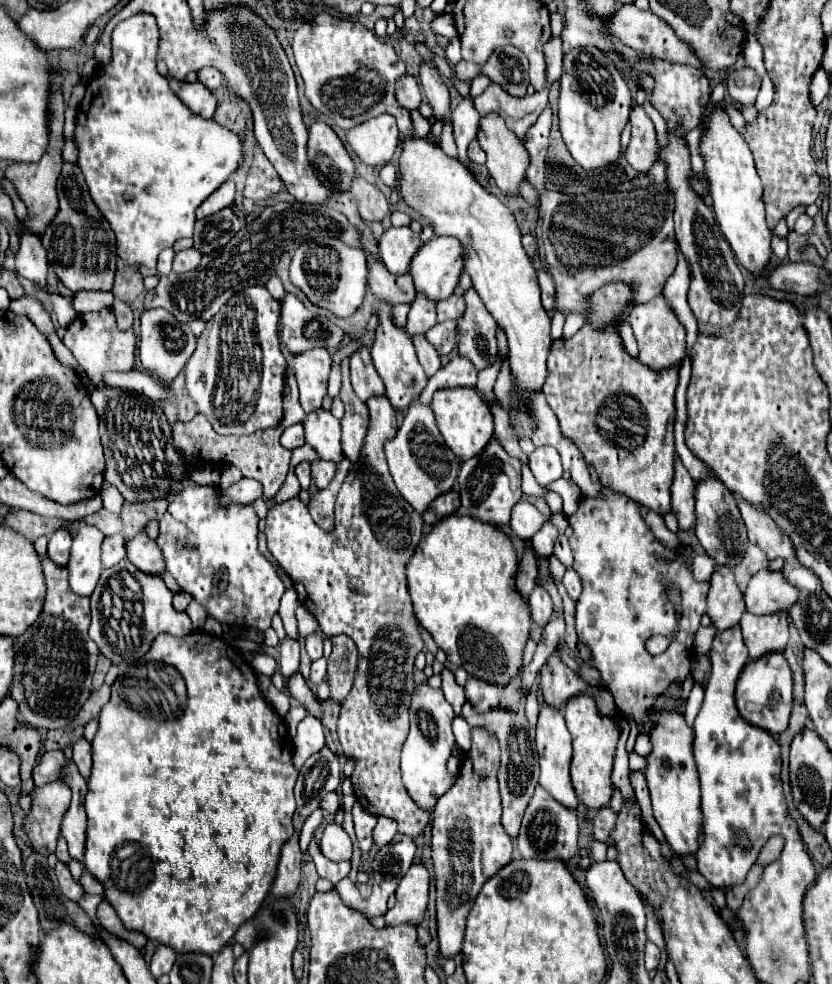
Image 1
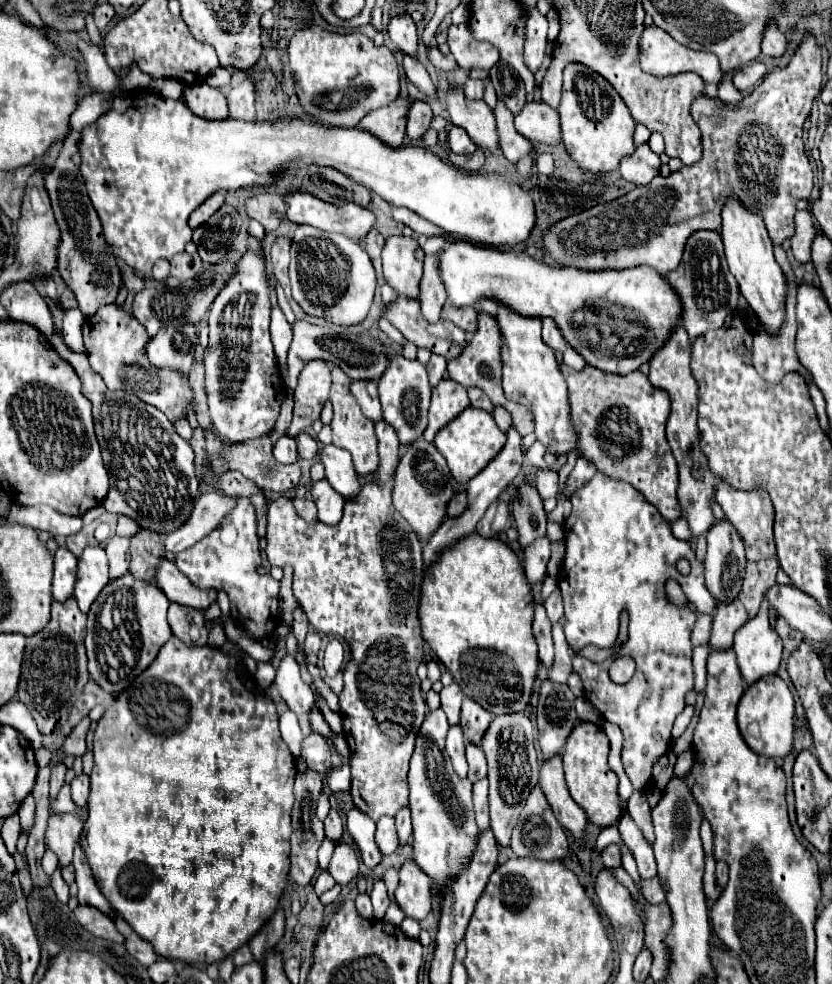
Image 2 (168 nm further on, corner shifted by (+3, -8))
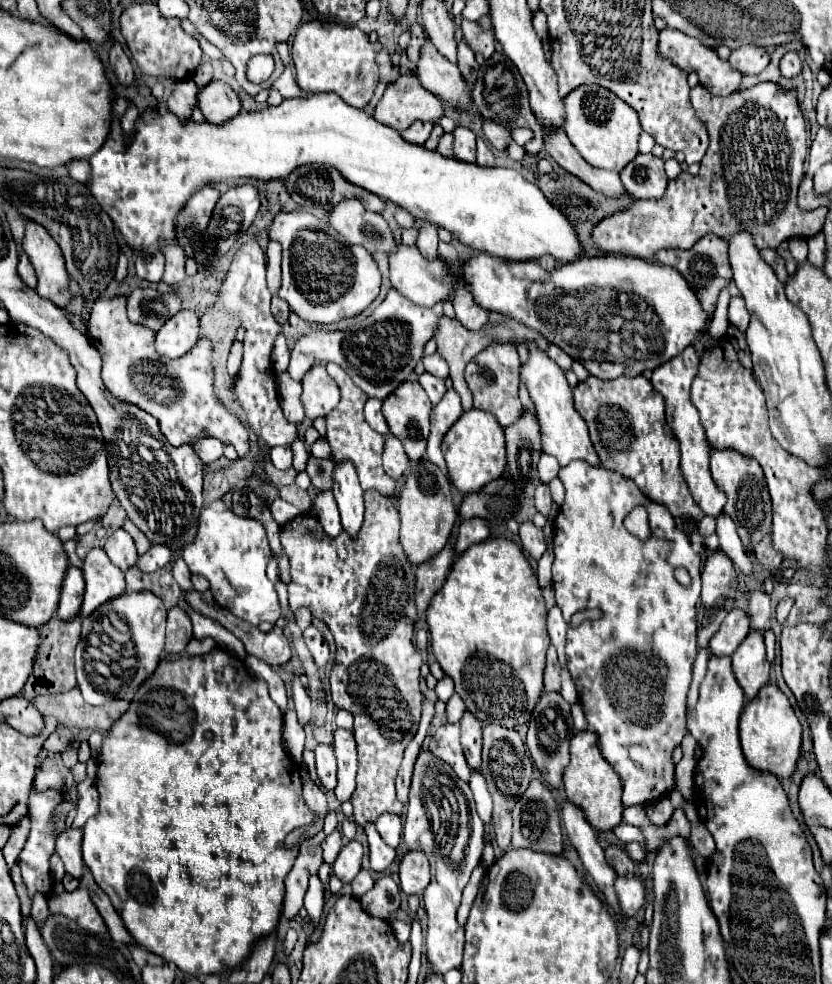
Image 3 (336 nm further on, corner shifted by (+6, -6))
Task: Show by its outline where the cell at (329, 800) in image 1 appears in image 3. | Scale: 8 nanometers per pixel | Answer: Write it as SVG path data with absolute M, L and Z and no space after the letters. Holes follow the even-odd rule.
M334 829L334 831L322 841L324 861L326 861L328 865L332 865L332 861L336 859L336 855L338 855L338 851L340 851L340 847L342 847L342 833L340 833L340 829Z

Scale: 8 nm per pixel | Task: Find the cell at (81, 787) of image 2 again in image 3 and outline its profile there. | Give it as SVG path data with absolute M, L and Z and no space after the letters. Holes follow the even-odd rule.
M84 779L76 785L78 789L78 801L76 801L76 817L74 817L74 827L84 827L90 817L98 813L98 791L92 779Z

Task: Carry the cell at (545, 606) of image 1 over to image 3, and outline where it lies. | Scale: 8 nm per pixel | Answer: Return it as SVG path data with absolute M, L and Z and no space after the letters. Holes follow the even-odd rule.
M550 645L548 655L546 655L546 669L544 669L544 687L546 691L560 691L560 663L558 663L558 655L556 649Z

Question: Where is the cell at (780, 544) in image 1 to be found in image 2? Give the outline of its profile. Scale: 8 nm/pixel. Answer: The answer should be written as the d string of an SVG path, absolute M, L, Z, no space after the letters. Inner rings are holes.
M727 481L717 483L715 493L717 503L725 511L729 523L737 529L737 533L743 539L745 545L745 557L747 561L759 561L775 557L775 543L773 543L773 505L765 489L753 489L753 491L741 491L731 487Z

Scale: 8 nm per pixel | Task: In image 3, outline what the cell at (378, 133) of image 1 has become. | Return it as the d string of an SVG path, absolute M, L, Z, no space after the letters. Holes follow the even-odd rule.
M398 75L394 83L390 83L372 109L372 117L402 133L414 121L436 121L442 117L442 101L426 91L416 75Z

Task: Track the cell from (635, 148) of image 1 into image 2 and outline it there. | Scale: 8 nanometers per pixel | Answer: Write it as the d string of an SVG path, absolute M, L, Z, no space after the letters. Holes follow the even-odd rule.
M641 145L635 149L635 153L621 161L621 177L635 185L649 185L653 177L661 173L661 161L659 155L655 155L649 145Z

